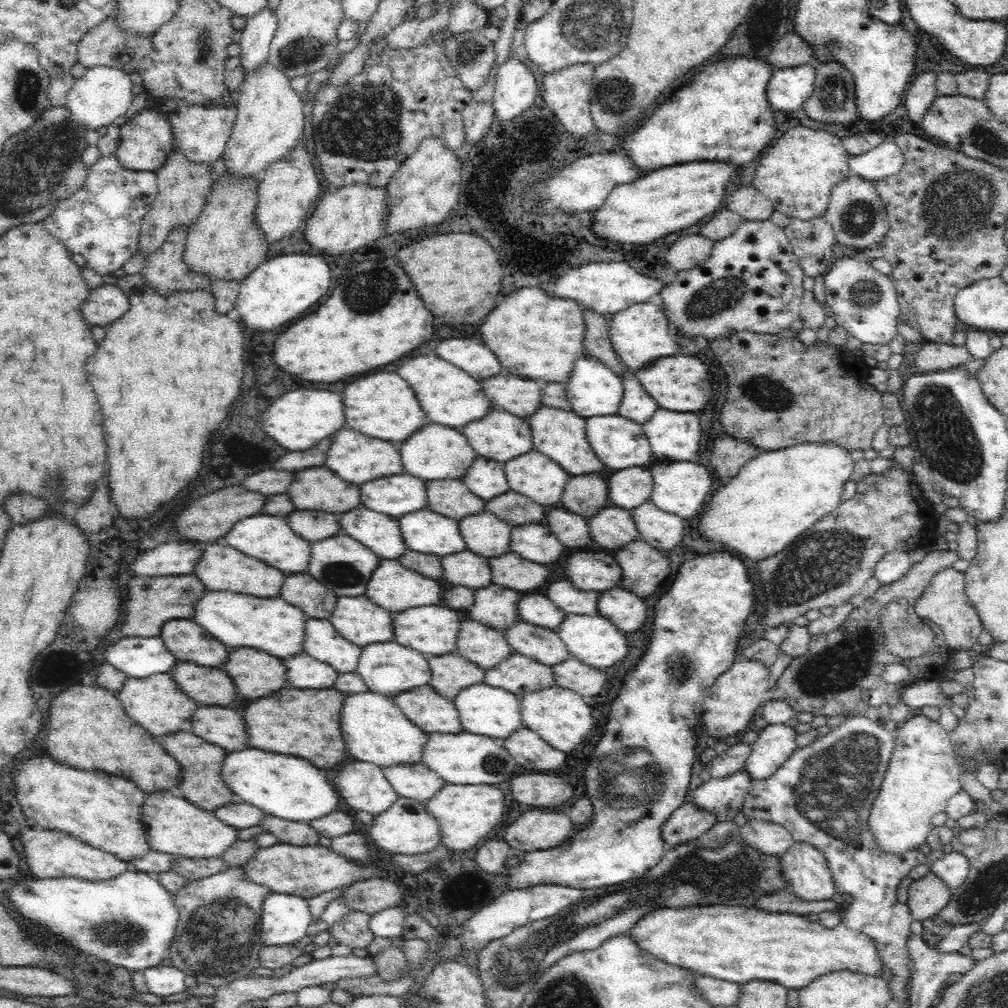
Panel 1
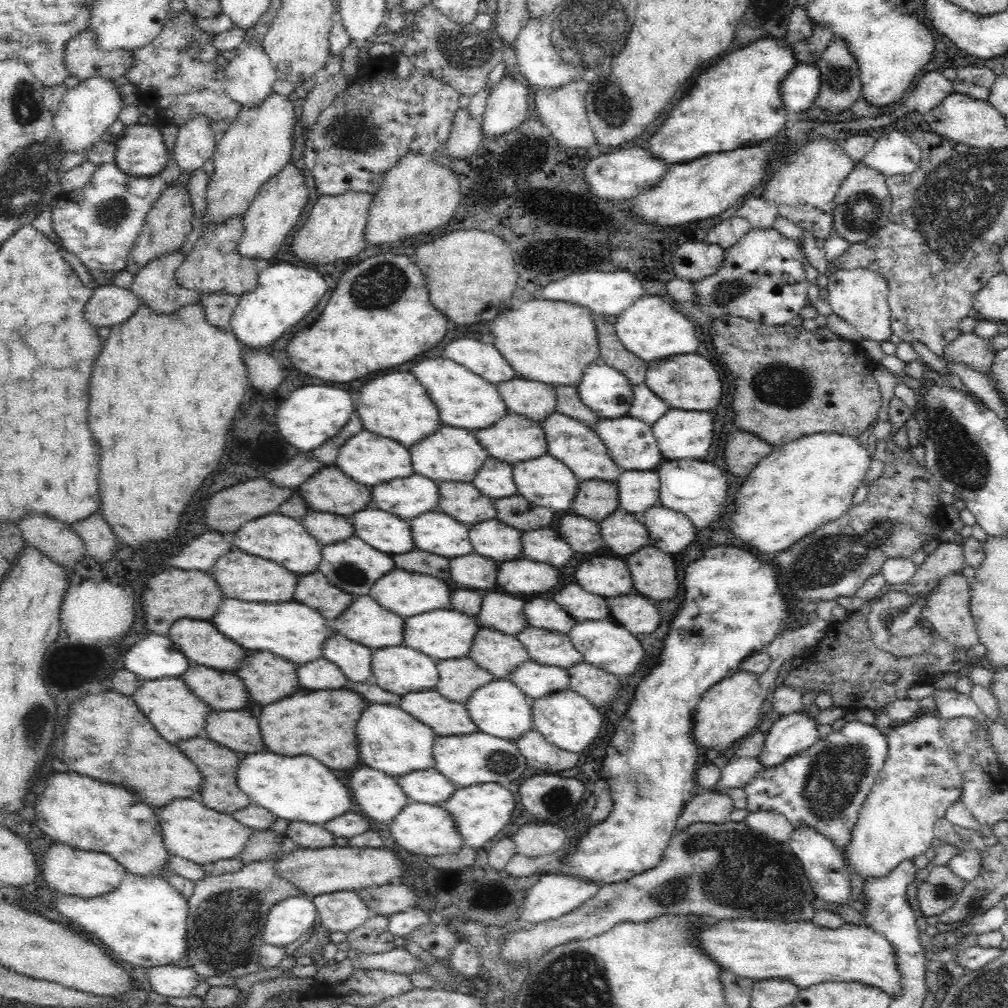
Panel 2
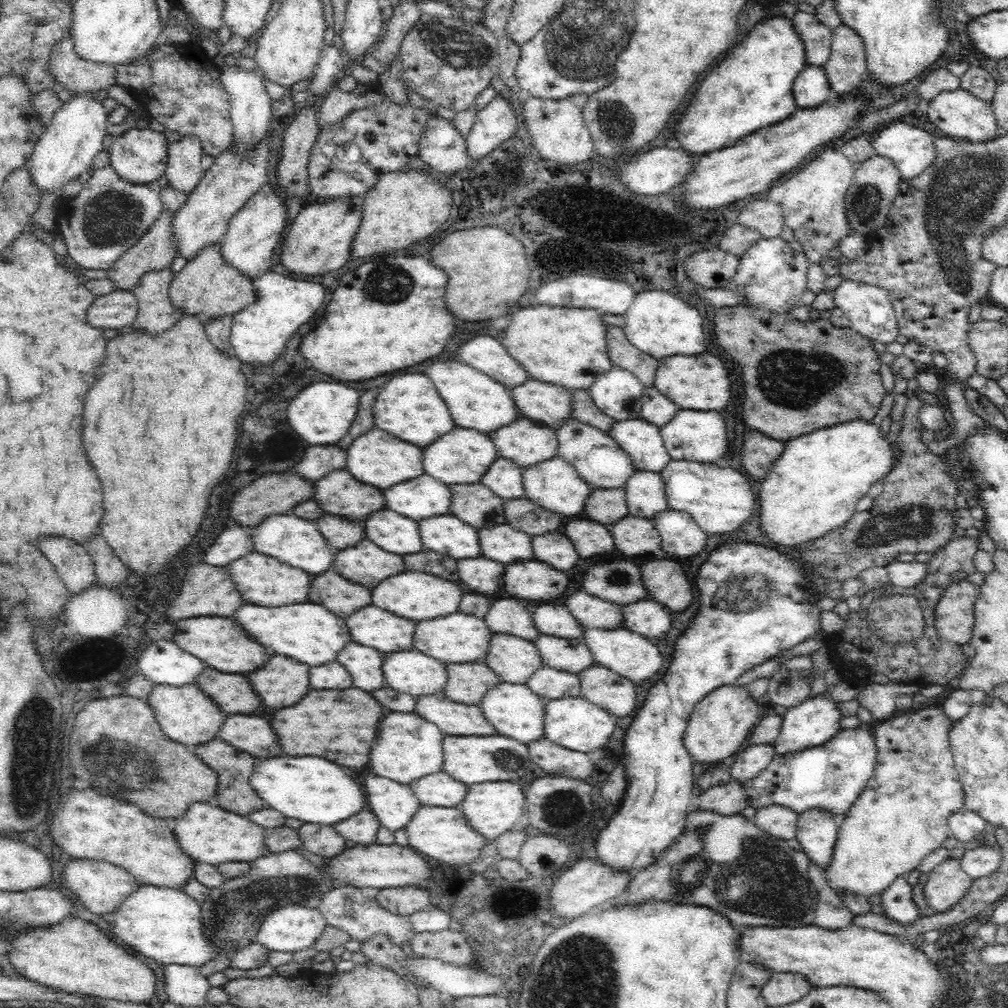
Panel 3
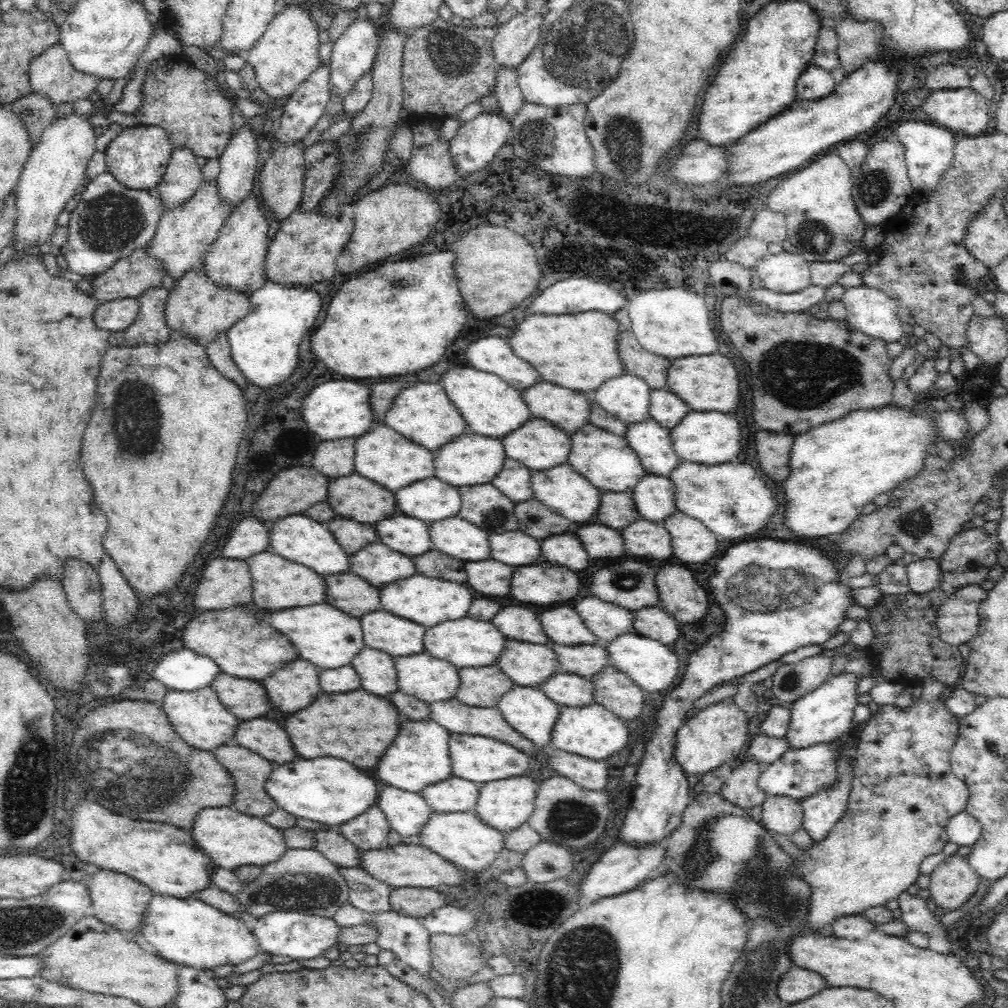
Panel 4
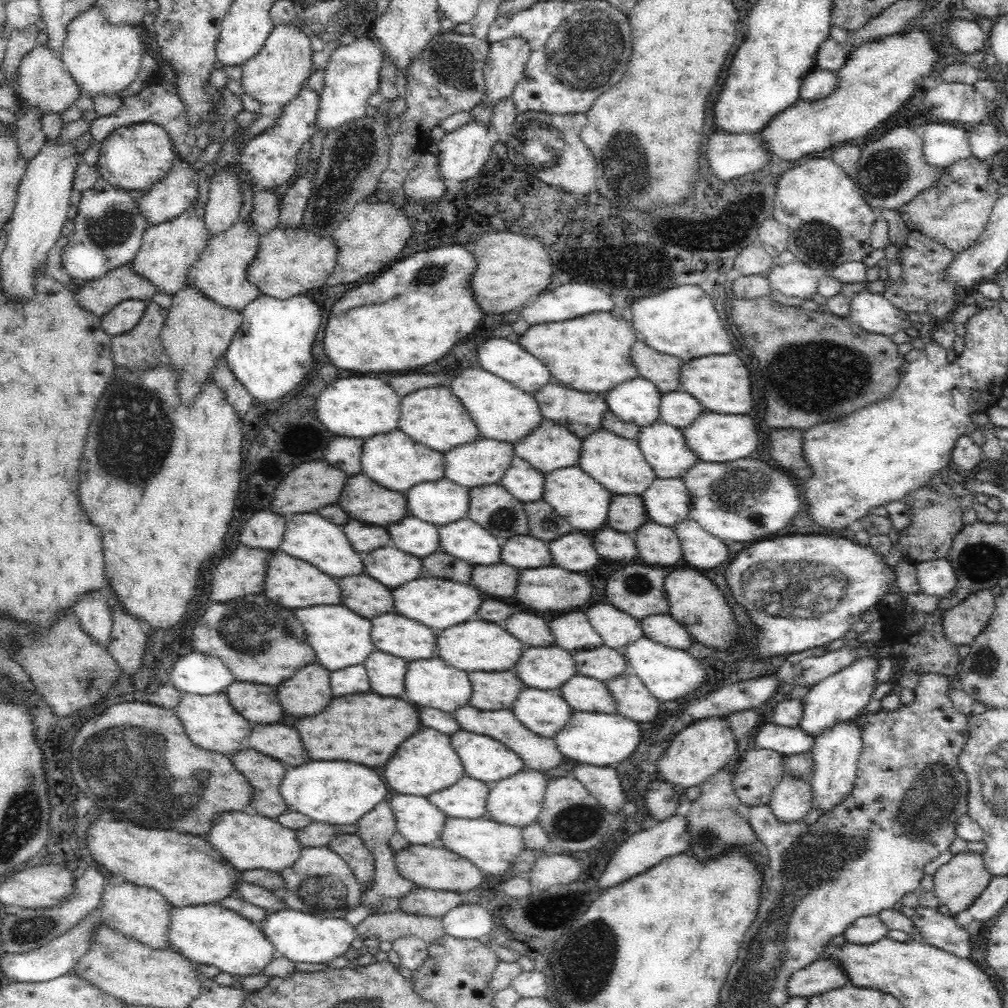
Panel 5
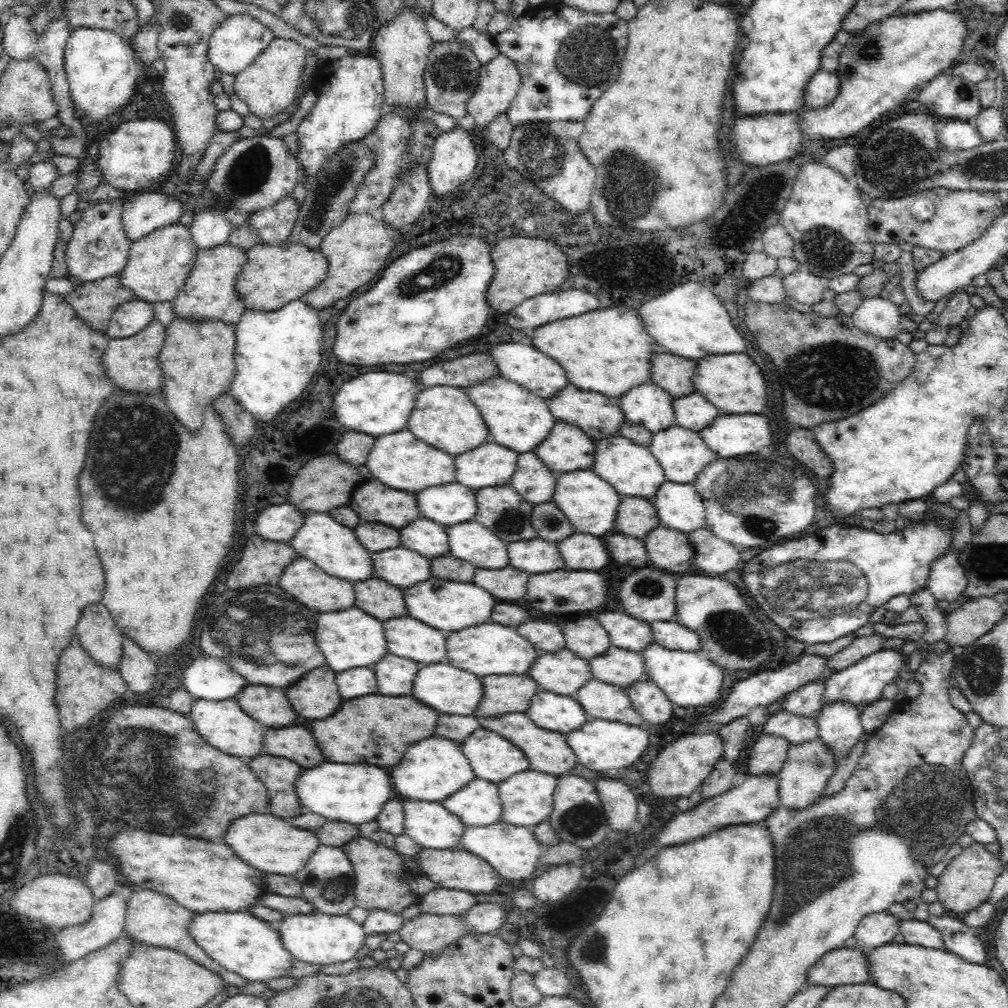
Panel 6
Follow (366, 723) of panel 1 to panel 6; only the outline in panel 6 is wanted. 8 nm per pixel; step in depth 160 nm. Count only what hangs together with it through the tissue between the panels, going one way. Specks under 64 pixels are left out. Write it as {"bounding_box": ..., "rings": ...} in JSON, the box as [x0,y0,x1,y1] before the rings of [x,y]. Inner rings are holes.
{"bounding_box":[390,737,476,803],"rings":[[[446,737],[428,738],[410,746],[406,756],[392,770],[390,776],[394,782],[393,786],[396,786],[396,794],[402,794],[403,799],[439,803],[460,789],[466,788],[476,778],[470,762],[461,752],[460,745],[447,740]]]}

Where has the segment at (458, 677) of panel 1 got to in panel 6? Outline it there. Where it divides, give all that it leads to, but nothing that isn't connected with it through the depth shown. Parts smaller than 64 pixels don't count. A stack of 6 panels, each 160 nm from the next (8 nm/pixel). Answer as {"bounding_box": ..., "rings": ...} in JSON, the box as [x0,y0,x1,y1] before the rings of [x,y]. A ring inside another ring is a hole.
{"bounding_box":[473,674,542,719],"rings":[[[528,674],[488,675],[480,679],[483,699],[473,714],[477,719],[501,717],[506,713],[526,713],[532,698],[542,690]]]}

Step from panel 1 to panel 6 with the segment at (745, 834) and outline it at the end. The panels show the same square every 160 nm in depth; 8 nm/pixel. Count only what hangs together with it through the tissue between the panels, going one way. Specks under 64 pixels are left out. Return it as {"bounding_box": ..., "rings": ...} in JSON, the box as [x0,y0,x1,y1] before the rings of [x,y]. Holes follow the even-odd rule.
{"bounding_box":[780,738,838,810],"rings":[[[820,738],[803,744],[792,745],[787,753],[787,760],[782,766],[780,776],[780,802],[782,806],[798,810],[816,802],[826,789],[828,781],[834,775],[838,766],[838,759],[834,757],[832,749],[824,745]]]}

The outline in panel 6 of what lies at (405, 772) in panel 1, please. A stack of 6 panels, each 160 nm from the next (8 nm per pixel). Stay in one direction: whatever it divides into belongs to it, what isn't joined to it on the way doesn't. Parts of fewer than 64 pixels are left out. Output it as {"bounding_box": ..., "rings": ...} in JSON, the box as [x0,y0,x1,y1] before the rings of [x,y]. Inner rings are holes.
{"bounding_box":[441,778,502,827],"rings":[[[475,778],[441,804],[466,827],[485,827],[502,821],[498,786],[483,779]]]}

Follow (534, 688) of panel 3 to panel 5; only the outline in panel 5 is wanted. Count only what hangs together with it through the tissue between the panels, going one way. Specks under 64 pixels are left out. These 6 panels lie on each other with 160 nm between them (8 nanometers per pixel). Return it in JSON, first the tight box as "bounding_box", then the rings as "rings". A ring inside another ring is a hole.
{"bounding_box":[557,674,617,712],"rings":[[[576,674],[563,682],[557,692],[572,711],[617,712],[604,681]]]}

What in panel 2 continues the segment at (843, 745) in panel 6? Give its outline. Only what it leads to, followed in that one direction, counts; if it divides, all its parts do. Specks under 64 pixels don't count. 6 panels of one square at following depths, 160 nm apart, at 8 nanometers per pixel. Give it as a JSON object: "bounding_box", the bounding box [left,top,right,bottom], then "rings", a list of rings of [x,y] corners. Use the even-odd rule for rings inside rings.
{"bounding_box":[788,829,851,905],"rings":[[[800,829],[793,832],[788,845],[800,861],[814,897],[829,903],[845,905],[851,901],[850,872],[845,867],[846,862],[843,861],[839,851],[832,846],[828,839],[812,829]]]}

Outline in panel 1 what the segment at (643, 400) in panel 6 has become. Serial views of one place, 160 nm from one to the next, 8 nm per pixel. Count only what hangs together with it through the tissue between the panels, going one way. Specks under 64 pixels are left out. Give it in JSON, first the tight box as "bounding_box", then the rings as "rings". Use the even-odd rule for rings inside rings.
{"bounding_box":[563,353,623,420],"rings":[[[586,353],[574,361],[568,378],[563,382],[563,391],[572,407],[571,412],[584,420],[594,416],[617,415],[623,397],[620,377],[598,359]]]}

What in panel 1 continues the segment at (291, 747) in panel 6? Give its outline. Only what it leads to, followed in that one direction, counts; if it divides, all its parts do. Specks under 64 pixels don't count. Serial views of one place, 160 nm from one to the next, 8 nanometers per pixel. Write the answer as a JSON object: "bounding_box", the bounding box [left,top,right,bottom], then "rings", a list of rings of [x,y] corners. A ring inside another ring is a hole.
{"bounding_box":[187,706,246,752],"rings":[[[200,706],[187,720],[190,732],[220,749],[234,752],[246,748],[246,734],[242,728],[240,714],[230,708]]]}

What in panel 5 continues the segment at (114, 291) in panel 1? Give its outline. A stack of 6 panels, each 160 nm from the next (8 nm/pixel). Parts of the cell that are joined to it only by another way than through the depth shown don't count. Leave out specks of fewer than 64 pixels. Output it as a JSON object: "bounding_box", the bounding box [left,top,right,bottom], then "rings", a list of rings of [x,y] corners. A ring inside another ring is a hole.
{"bounding_box":[100,300,145,335],"rings":[[[124,300],[101,316],[100,325],[108,335],[128,333],[138,325],[145,308],[144,301]]]}

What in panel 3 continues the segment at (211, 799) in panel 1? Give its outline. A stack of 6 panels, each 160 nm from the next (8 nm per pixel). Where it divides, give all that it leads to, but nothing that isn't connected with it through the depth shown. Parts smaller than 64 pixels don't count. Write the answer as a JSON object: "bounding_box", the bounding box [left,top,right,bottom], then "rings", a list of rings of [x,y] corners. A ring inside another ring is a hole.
{"bounding_box":[191,738,267,817],"rings":[[[218,738],[193,747],[191,750],[200,763],[206,765],[208,769],[214,771],[218,776],[217,789],[213,799],[216,806],[224,811],[237,813],[242,817],[250,814],[250,812],[257,812],[267,808],[263,800],[250,787],[250,774],[256,761],[250,755],[233,748],[230,744]]]}

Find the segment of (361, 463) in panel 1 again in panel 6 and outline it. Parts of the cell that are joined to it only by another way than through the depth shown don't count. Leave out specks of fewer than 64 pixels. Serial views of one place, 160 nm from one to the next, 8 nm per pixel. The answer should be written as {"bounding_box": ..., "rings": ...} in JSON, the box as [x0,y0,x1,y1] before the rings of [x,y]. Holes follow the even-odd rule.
{"bounding_box":[366,428,457,494],"rings":[[[407,428],[377,437],[366,466],[374,474],[374,478],[378,478],[382,484],[399,491],[414,492],[414,494],[431,486],[452,484],[457,481],[454,480],[454,457],[424,443]]]}

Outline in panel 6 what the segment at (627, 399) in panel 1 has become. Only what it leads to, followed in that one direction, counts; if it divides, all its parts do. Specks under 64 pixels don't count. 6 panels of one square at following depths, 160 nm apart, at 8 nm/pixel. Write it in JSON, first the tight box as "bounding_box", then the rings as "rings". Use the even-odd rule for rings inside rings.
{"bounding_box":[674,392,721,433],"rings":[[[698,392],[690,396],[677,397],[674,400],[675,423],[694,432],[699,433],[716,417],[721,416],[718,408]]]}

